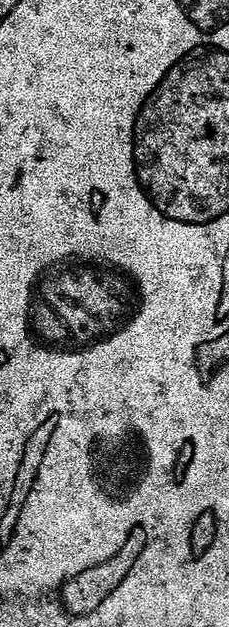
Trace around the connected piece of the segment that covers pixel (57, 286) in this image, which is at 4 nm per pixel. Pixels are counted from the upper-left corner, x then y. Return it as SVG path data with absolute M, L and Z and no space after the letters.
M68 271L52 275L57 277L49 276L35 294L32 314L35 336L52 347L88 347L107 338L113 331L119 330L130 313L129 282L119 276L95 277L92 274L95 272L92 271L64 272Z

